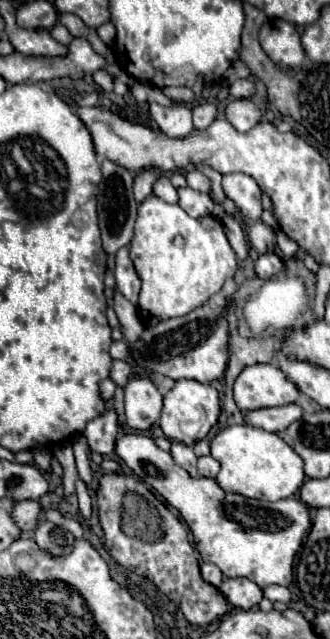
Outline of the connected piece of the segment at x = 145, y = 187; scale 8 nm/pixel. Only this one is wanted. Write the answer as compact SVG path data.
M137 176L137 178L134 178L133 194L138 204L151 192L151 186L153 186L153 180L149 176Z

